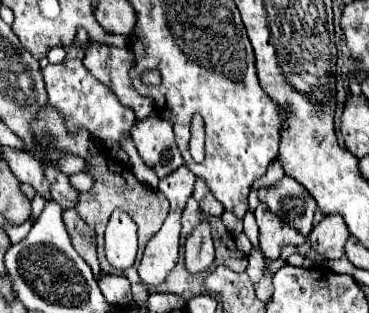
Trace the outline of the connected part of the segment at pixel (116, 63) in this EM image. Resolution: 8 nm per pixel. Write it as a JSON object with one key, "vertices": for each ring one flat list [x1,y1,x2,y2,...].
{"vertices":[[90,43,86,47,86,69,108,85,118,95,120,103,136,113,136,119,144,119,154,113,154,99,134,91,130,83,130,63,134,63,134,59,130,59,130,49,118,49,102,43]]}

